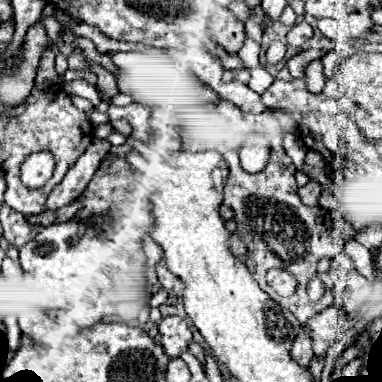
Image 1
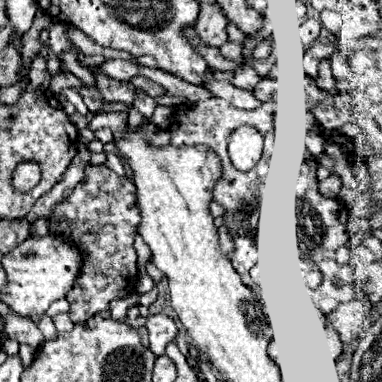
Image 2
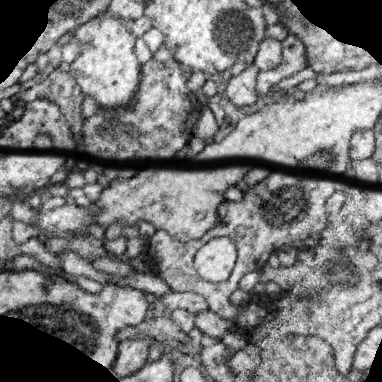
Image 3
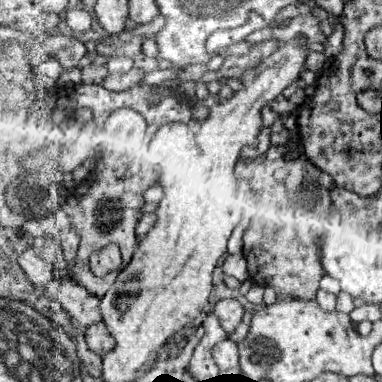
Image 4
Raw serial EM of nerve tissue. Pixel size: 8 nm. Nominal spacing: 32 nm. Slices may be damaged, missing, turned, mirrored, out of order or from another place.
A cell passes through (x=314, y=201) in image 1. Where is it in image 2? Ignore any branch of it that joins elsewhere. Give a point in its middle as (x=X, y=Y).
(x=329, y=187)

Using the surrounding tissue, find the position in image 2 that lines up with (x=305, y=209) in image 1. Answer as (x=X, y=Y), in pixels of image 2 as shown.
(x=323, y=202)

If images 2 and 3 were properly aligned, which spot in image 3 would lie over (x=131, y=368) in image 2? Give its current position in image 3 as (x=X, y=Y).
(x=239, y=38)

